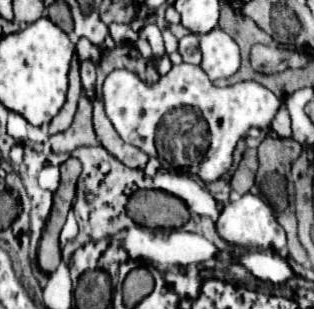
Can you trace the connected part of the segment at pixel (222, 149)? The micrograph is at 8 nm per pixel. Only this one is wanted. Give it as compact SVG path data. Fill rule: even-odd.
M179 64L173 66L157 84L145 84L129 70L113 70L103 82L103 104L107 118L115 126L117 134L127 142L149 156L157 156L155 152L155 132L159 120L177 106L191 106L201 112L203 120L209 128L209 146L203 158L191 166L189 170L197 174L197 178L205 184L219 180L233 162L233 150L241 136L247 134L249 128L267 128L281 108L281 98L277 98L269 88L259 82L239 82L227 88L217 88L209 82L207 74L201 66Z

